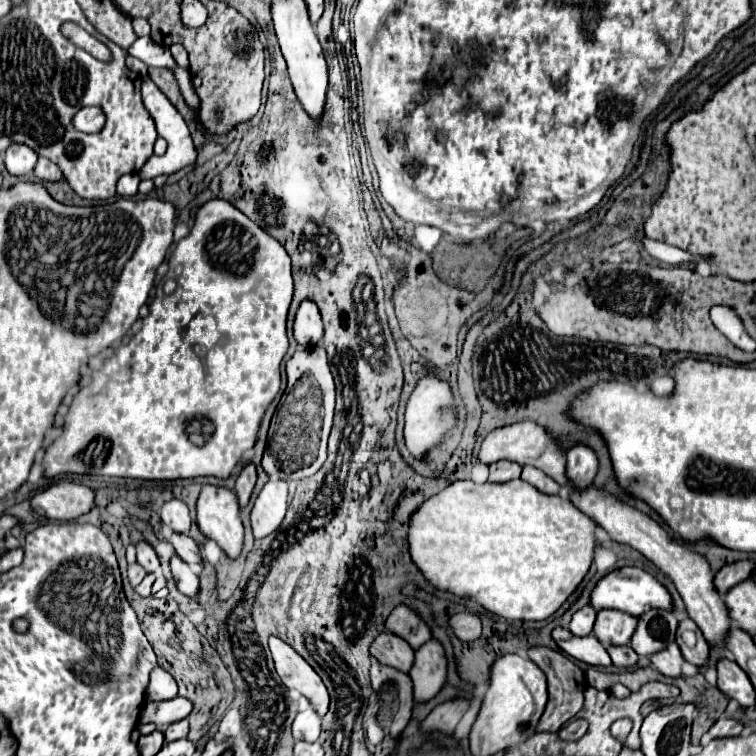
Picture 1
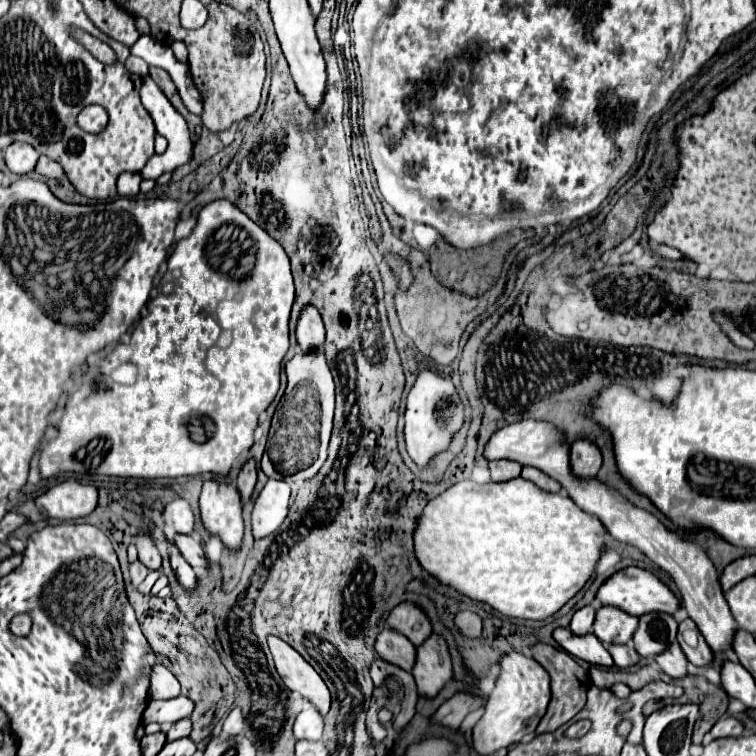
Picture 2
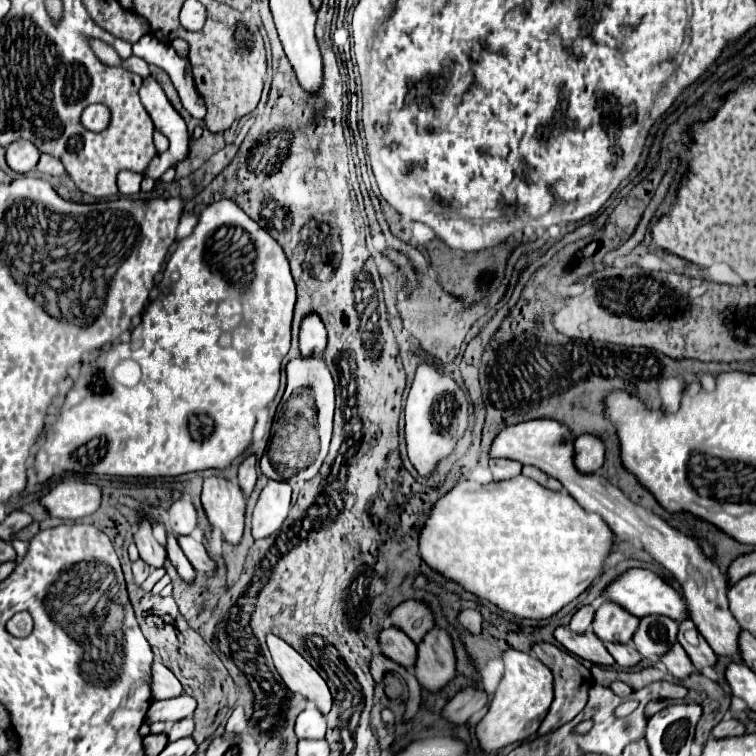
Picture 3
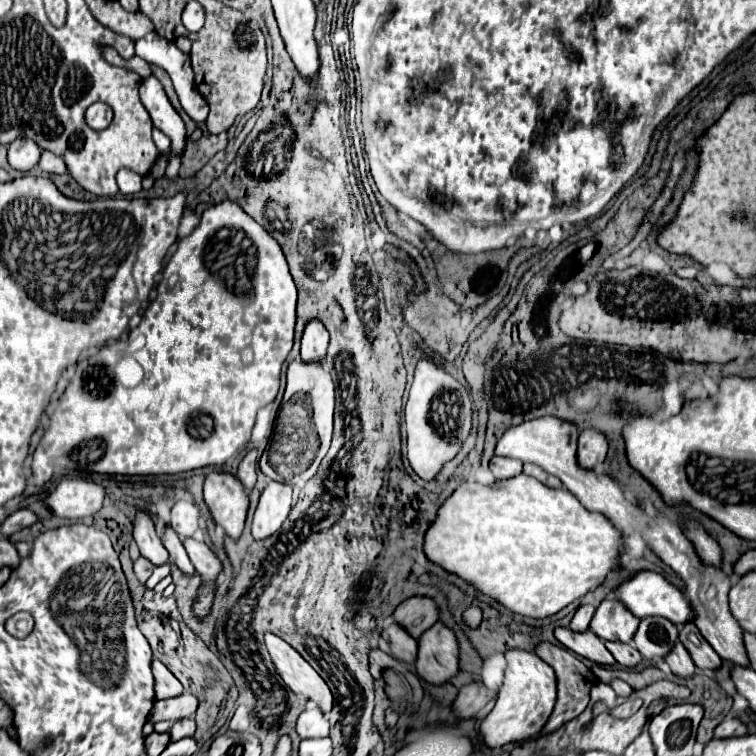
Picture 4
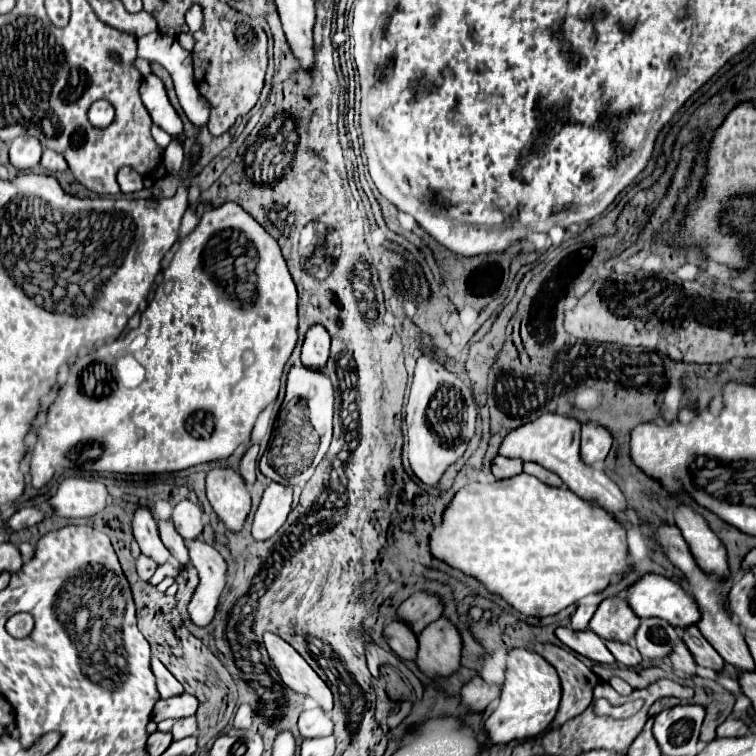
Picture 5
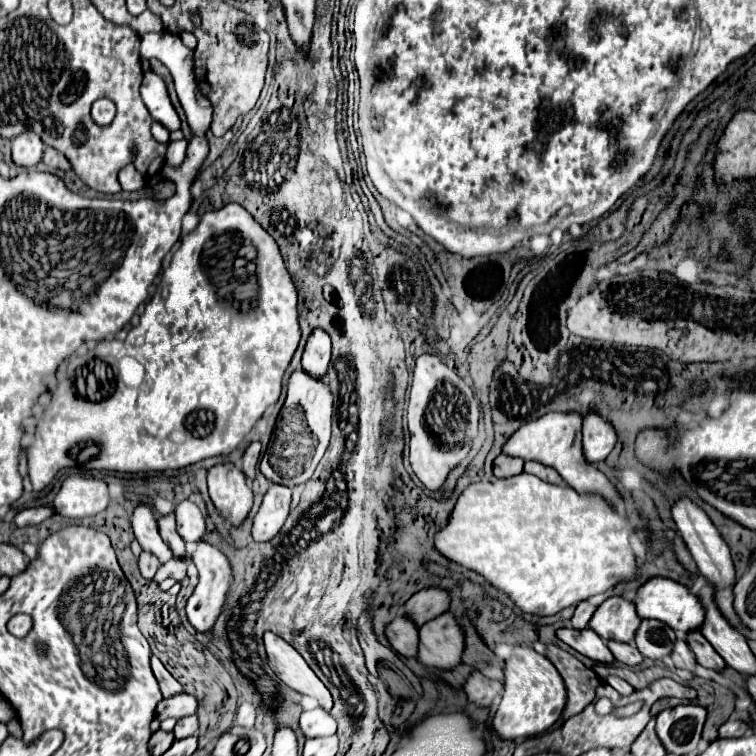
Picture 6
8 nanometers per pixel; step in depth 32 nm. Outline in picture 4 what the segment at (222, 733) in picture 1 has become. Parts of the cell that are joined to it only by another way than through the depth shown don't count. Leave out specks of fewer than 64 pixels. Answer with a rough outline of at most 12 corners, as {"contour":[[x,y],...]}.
{"contour":[[238,706],[230,720],[230,730],[246,730],[250,724],[250,710]]}

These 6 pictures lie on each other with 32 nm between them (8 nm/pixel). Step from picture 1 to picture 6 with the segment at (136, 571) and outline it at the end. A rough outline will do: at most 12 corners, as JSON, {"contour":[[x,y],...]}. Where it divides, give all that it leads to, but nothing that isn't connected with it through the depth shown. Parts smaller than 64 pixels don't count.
{"contour":[[142,552],[138,560],[142,576],[154,578],[158,559],[151,553]]}

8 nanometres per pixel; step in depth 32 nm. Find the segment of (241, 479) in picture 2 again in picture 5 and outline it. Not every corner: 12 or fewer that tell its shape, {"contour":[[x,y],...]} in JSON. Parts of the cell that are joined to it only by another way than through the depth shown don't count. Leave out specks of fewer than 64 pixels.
{"contour":[[258,444],[246,450],[240,474],[248,486],[256,480]]}

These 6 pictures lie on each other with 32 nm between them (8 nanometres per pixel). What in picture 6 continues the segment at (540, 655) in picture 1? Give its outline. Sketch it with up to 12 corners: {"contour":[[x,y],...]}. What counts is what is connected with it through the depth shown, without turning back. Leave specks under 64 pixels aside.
{"contour":[[548,646],[546,656],[566,682],[562,720],[596,698],[600,678],[580,660]]}

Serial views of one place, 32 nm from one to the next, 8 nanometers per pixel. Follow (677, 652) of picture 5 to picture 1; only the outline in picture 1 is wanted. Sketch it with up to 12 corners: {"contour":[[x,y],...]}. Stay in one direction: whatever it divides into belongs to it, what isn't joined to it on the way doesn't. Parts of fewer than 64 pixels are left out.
{"contour":[[678,644],[654,654],[652,664],[666,676],[682,676]]}

